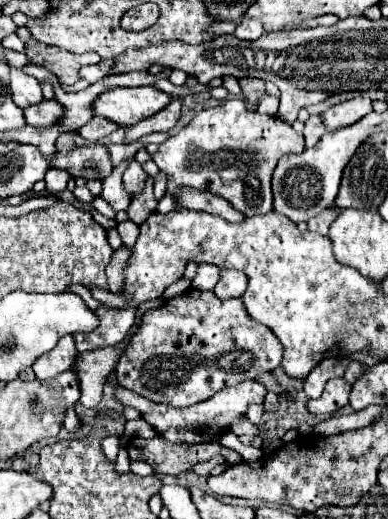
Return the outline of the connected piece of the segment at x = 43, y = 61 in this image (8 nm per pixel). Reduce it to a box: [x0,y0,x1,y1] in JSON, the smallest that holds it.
[25,39,101,85]

